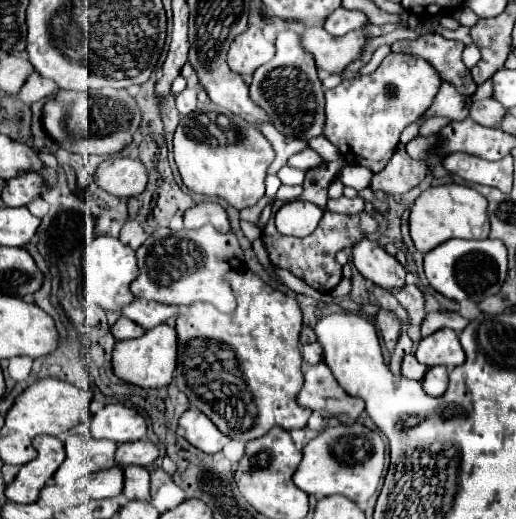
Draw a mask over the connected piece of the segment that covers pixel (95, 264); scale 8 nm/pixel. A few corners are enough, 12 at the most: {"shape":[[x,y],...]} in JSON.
{"shape":[[114,237],[84,249],[84,295],[120,313],[134,301],[136,253]]}

